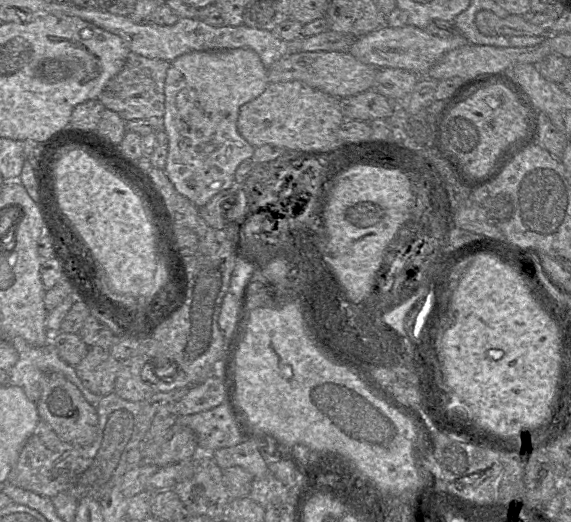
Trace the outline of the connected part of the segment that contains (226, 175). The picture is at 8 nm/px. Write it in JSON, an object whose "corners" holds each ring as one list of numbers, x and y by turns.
{"corners":[[235,48,214,51,192,51,170,63,164,84,165,113,163,130,168,136,168,156,164,172,176,191,198,208,216,194,234,187,238,166,250,160,255,148,237,130,241,106,258,98,268,86,268,70,252,49]]}

